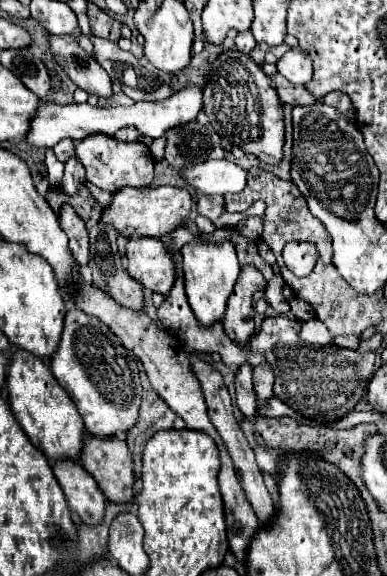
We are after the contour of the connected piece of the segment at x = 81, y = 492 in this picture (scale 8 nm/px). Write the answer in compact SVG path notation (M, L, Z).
M61 461L53 467L57 481L63 485L71 511L85 523L97 525L105 517L105 495L97 487L95 479L77 463Z

